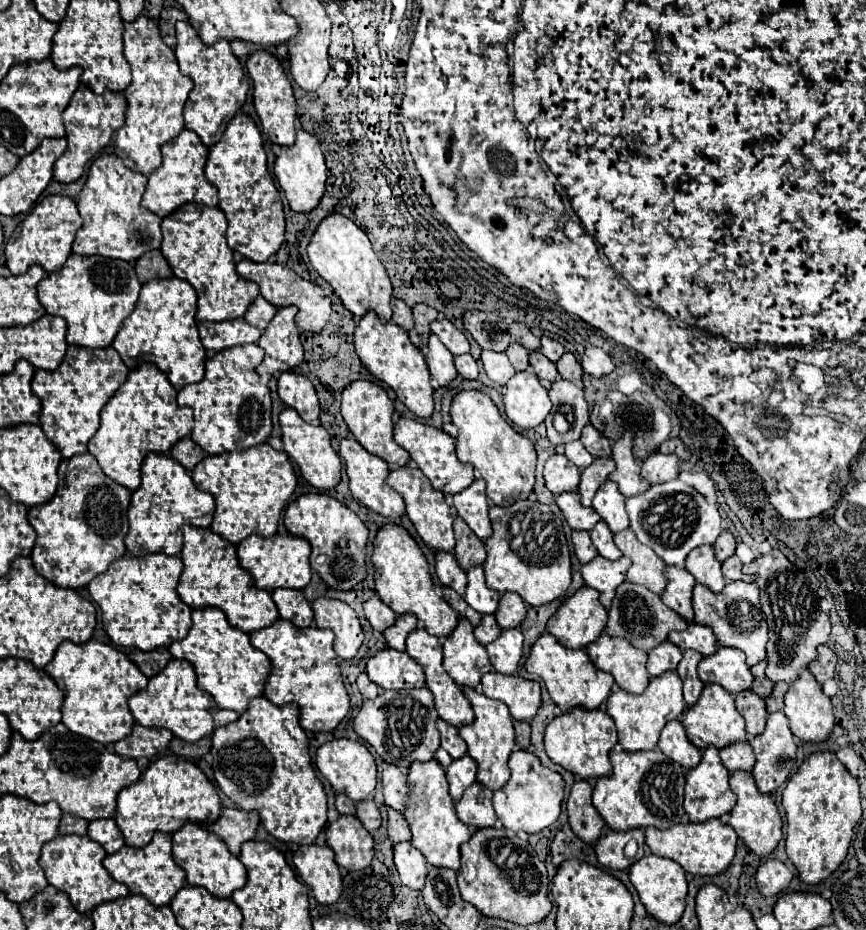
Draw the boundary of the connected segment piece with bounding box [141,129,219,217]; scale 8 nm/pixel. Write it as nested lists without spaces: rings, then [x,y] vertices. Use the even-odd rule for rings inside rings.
[[[183,129],[173,141],[165,143],[163,145],[163,165],[149,175],[147,191],[143,195],[141,205],[151,209],[159,217],[167,217],[173,211],[177,211],[181,205],[191,203],[191,201],[205,203],[205,205],[217,205],[219,203],[217,191],[203,173],[207,151],[209,149],[201,145],[201,139],[197,137],[197,133],[191,133],[189,129]]]

